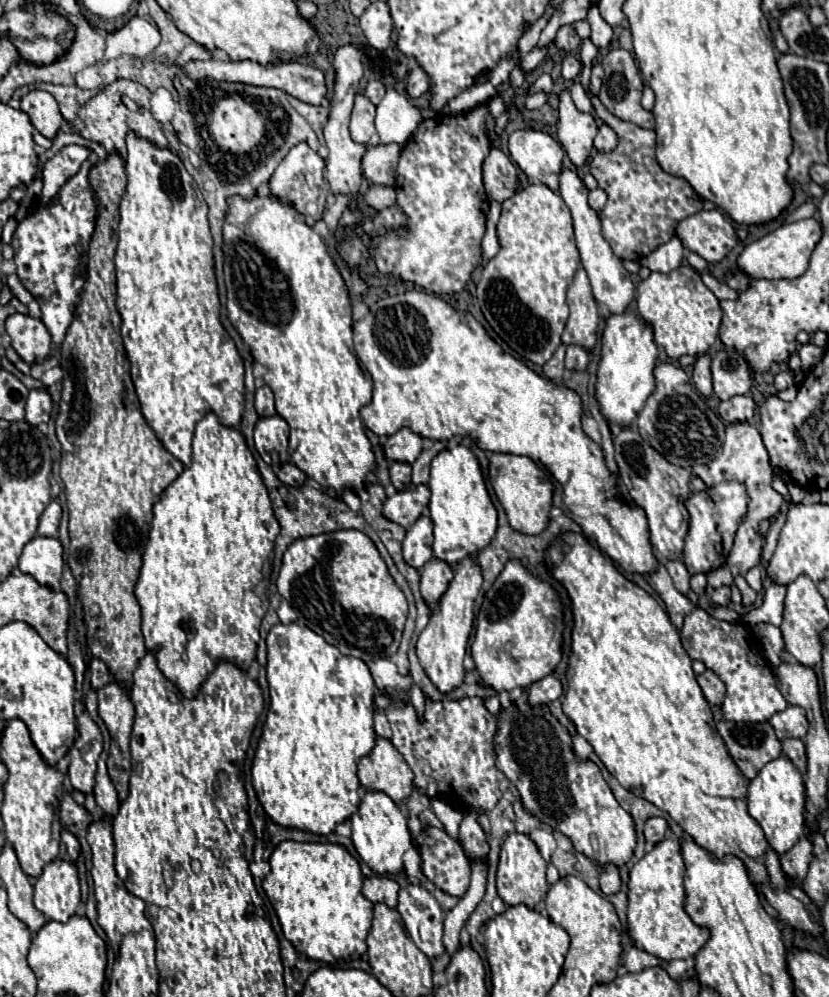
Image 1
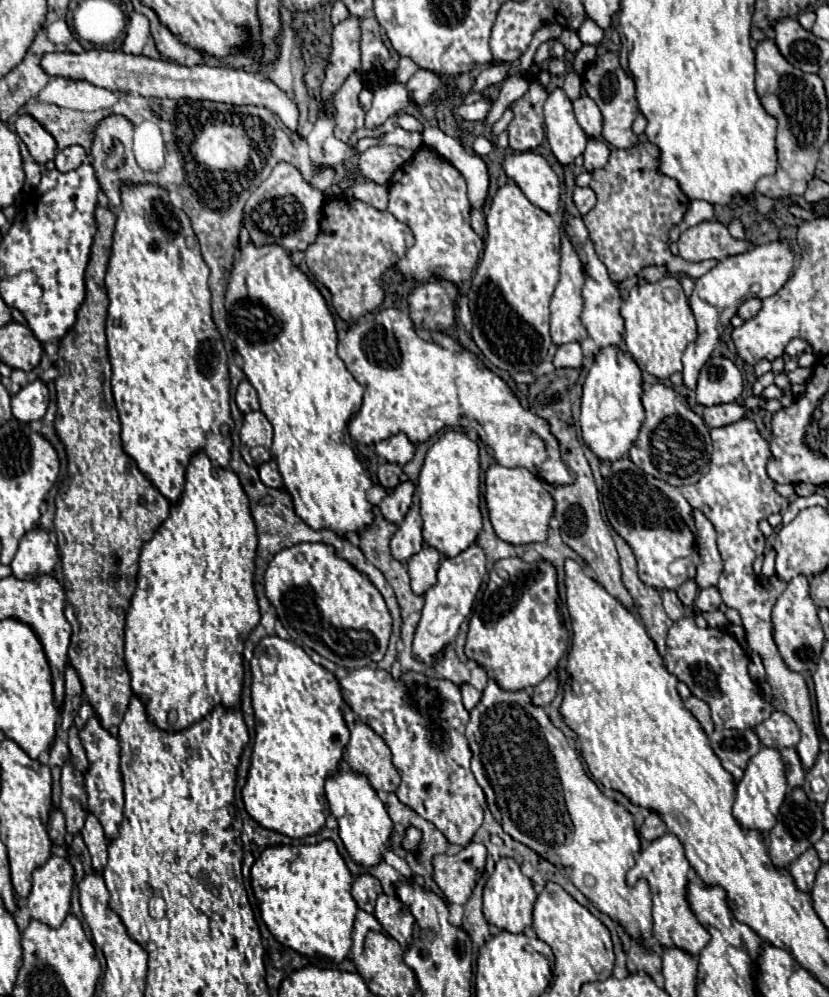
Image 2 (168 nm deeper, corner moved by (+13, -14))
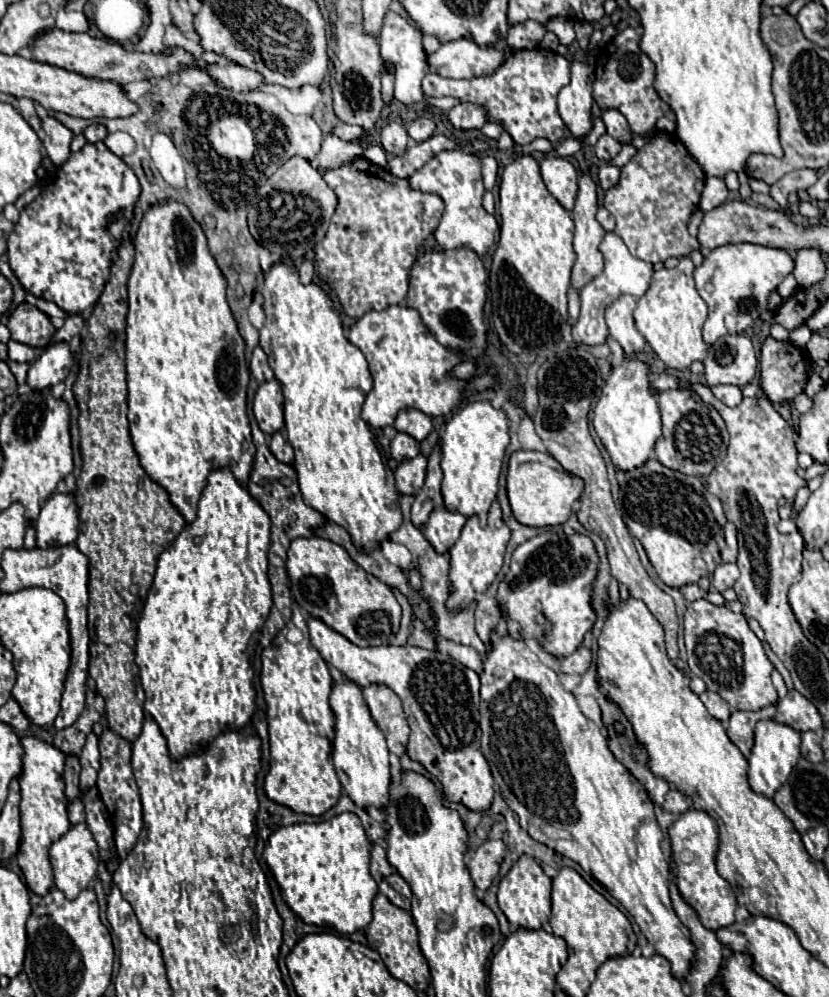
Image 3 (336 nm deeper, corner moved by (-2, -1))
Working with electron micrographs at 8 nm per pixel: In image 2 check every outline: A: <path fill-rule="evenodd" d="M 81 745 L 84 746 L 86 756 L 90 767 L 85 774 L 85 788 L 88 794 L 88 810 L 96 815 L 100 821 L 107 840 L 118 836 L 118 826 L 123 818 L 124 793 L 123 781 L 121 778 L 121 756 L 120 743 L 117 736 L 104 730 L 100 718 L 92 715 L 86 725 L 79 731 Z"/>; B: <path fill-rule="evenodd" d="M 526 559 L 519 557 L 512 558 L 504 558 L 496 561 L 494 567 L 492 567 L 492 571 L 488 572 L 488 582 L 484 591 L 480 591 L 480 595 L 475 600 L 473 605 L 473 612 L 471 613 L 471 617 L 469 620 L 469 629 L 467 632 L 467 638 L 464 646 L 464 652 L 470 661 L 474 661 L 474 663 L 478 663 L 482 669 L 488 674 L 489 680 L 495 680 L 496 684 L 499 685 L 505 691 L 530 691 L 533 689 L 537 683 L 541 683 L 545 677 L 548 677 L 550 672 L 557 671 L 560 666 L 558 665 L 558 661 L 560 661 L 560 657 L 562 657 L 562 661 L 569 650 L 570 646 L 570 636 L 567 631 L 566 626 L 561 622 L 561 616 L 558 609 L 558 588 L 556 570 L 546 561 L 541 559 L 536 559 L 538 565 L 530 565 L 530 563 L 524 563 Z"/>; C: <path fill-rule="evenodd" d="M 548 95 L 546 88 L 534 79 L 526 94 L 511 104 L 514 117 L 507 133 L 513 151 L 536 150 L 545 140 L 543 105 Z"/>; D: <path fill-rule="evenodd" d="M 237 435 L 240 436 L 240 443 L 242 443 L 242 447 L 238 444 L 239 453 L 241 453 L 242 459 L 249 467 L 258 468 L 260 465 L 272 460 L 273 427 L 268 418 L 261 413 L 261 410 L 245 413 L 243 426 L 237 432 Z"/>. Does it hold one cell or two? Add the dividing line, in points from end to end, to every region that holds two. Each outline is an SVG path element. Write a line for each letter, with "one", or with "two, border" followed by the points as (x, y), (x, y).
A: one
B: one
C: one
D: one

